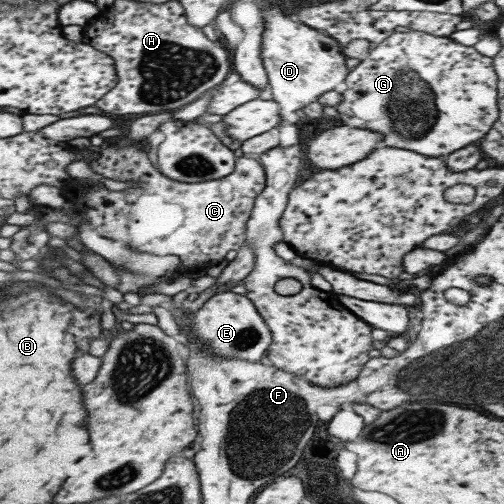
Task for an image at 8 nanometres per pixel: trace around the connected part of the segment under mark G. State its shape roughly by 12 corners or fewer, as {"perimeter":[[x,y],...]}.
{"perimeter":[[393,31],[334,106],[377,148],[444,158],[499,116],[492,58]]}

